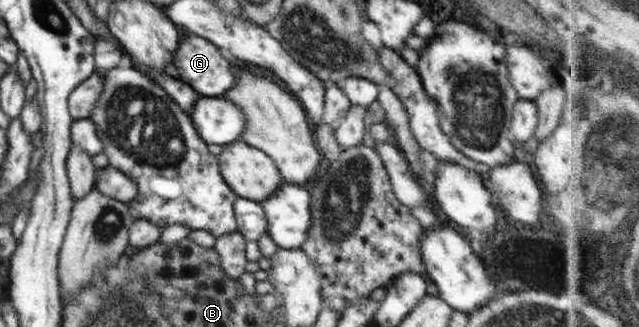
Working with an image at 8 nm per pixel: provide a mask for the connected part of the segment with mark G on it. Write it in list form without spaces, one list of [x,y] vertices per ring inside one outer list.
[[[190,35],[188,39],[180,40],[173,64],[182,76],[180,80],[192,86],[201,96],[220,98],[224,92],[236,85],[228,59],[224,59],[219,49],[202,37]]]

